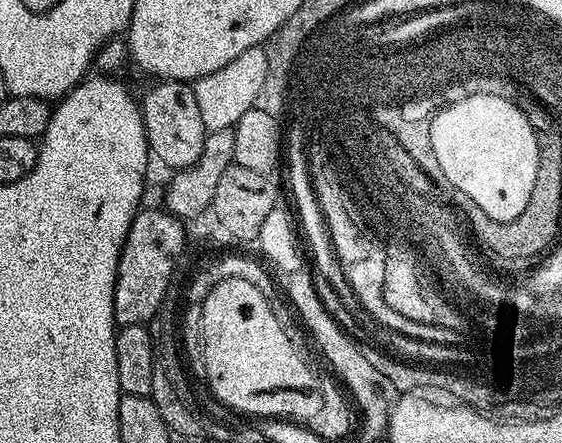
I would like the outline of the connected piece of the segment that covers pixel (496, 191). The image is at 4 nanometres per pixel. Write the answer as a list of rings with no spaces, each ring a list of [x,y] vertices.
[[[473,94],[472,97],[439,108],[430,117],[429,123],[429,138],[433,142],[433,154],[437,154],[437,162],[441,162],[442,179],[452,183],[456,193],[473,198],[496,223],[507,224],[517,219],[533,191],[541,143],[526,111],[504,97]]]

